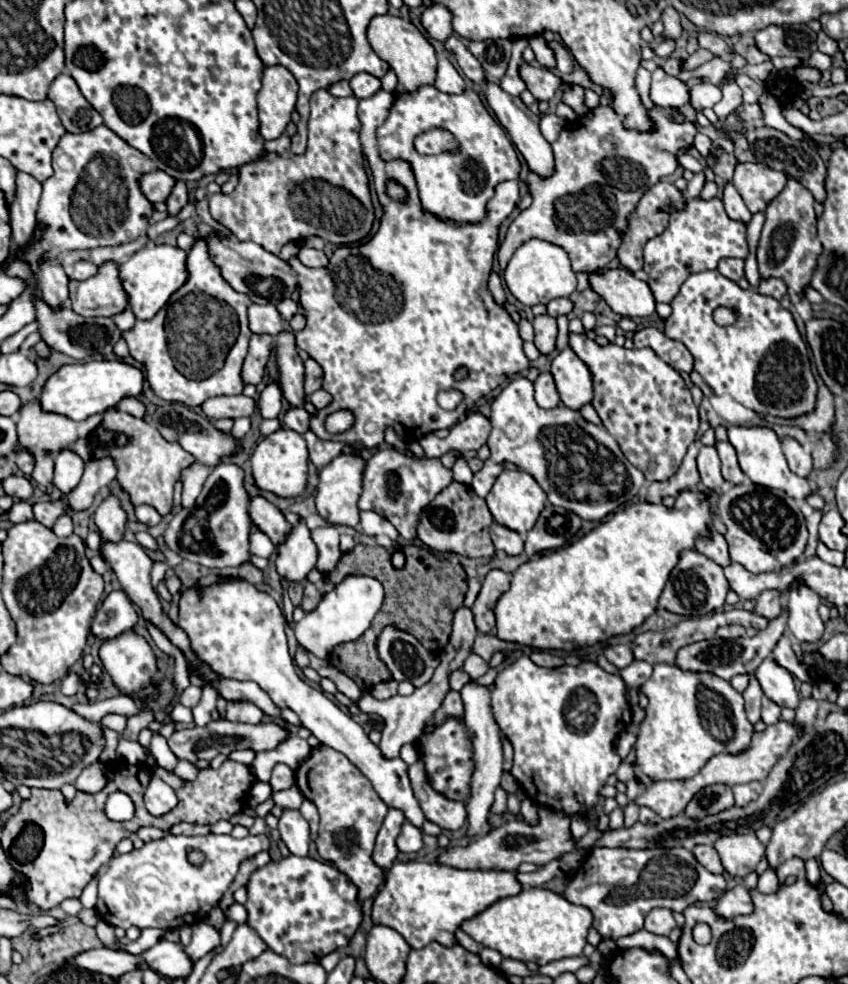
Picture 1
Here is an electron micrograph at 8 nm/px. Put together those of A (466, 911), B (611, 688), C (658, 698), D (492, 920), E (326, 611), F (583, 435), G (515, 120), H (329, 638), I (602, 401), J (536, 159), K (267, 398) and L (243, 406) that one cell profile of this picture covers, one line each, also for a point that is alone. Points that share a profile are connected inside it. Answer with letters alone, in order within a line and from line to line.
A
B
C
D
E H
F
G J
I
K
L

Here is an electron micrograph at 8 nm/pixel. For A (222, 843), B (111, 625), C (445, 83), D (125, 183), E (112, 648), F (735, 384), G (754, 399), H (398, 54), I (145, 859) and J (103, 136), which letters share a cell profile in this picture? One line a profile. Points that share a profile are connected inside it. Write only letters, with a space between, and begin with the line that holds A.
A I
B
C
D J
E
F G
H

